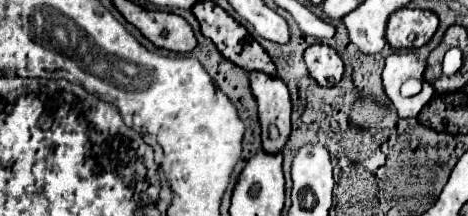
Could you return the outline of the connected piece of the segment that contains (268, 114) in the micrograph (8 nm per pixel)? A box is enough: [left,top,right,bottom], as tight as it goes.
[251,73,291,153]

